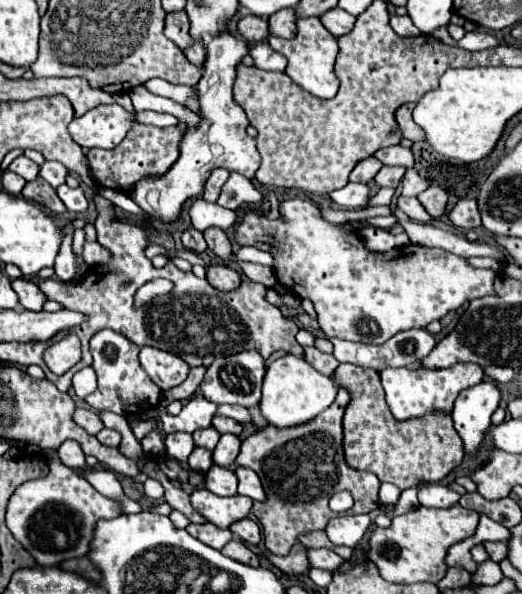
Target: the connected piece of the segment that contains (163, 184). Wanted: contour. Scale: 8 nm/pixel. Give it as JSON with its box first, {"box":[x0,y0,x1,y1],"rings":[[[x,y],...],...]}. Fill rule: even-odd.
{"box":[130,31,260,221],"rings":[[[222,31],[206,45],[206,51],[208,51],[208,59],[206,59],[206,65],[204,65],[204,71],[202,71],[202,79],[198,83],[198,95],[200,95],[200,105],[202,105],[200,127],[198,129],[188,129],[188,127],[180,125],[182,131],[184,131],[184,139],[182,139],[182,145],[180,145],[180,157],[170,167],[170,173],[166,173],[162,177],[152,177],[152,179],[146,177],[146,181],[138,183],[134,187],[134,191],[130,193],[132,201],[136,201],[146,213],[150,213],[150,215],[154,215],[162,221],[174,221],[178,217],[184,201],[192,199],[192,197],[198,197],[204,191],[204,183],[206,183],[212,169],[224,167],[228,171],[238,171],[246,177],[254,177],[256,169],[260,167],[260,155],[256,151],[256,141],[252,137],[248,137],[248,133],[246,133],[246,127],[250,125],[248,117],[244,115],[242,109],[238,109],[238,105],[232,99],[232,85],[234,85],[234,79],[236,79],[236,67],[248,55],[248,43],[244,39],[232,35],[230,31]]]}

